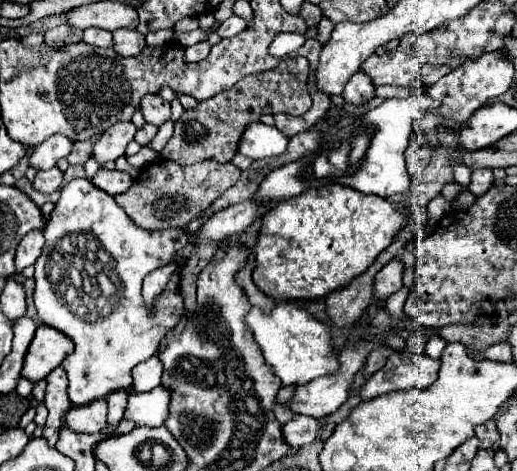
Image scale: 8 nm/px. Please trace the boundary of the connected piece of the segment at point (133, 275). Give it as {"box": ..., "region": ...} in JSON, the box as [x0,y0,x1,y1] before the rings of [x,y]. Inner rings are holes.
{"box":[35,178,189,406],"region":[[[75,178],[61,190],[61,198],[55,204],[55,210],[51,212],[51,218],[43,234],[45,234],[45,246],[41,258],[35,262],[35,308],[45,326],[63,332],[75,344],[73,354],[69,354],[61,364],[69,378],[67,392],[71,402],[75,406],[83,406],[115,390],[131,388],[133,366],[151,358],[159,350],[161,340],[171,332],[171,318],[175,318],[177,326],[185,312],[183,296],[179,290],[179,278],[175,274],[167,284],[165,300],[157,300],[153,312],[145,306],[141,296],[143,278],[151,270],[171,262],[177,264],[177,272],[181,274],[187,260],[177,258],[177,252],[189,244],[187,232],[183,228],[151,232],[141,226],[135,226],[135,222],[131,222],[131,218],[117,206],[113,196],[93,186],[93,182],[87,178]],[[67,252],[73,254],[73,260],[67,260],[65,256]],[[105,282],[107,290],[101,288]]]}

